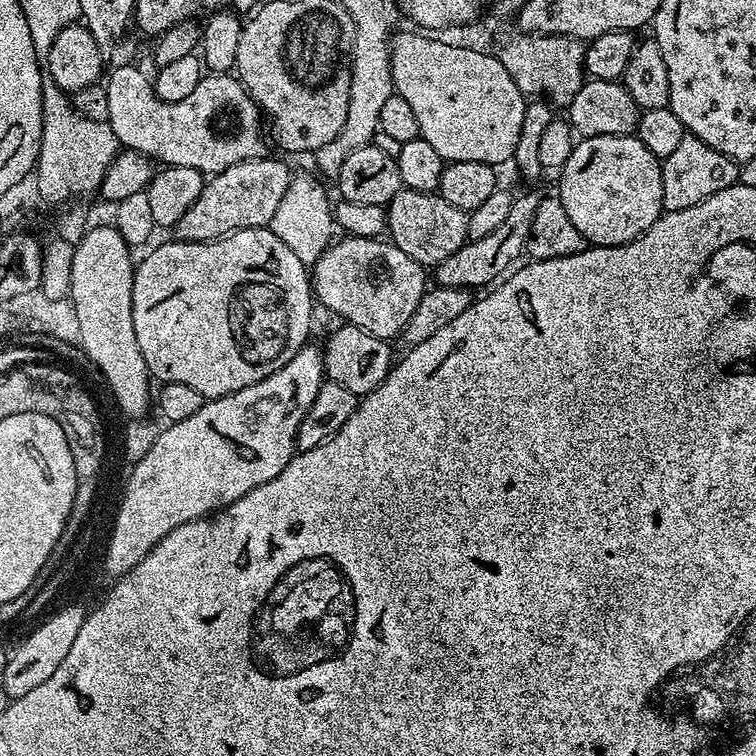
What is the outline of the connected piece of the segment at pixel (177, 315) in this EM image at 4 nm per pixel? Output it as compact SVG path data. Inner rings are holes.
M271 227L247 228L231 232L220 240L211 240L205 244L195 244L184 240L173 239L172 244L160 244L144 261L135 265L134 290L132 291L132 313L134 314L134 338L139 349L147 356L147 365L152 371L152 378L160 384L179 382L192 389L198 390L208 400L217 400L219 396L234 394L246 386L254 386L262 382L262 378L270 378L298 350L302 350L308 343L308 331L312 328L312 304L314 308L314 293L310 279L309 265L303 264L285 244L272 232Z

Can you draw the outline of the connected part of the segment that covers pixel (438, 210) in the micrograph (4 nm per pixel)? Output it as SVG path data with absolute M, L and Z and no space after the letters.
M401 187L398 194L386 205L388 210L388 231L391 243L402 250L402 254L410 254L414 262L425 266L435 266L446 262L450 254L454 254L468 239L468 213L458 210L458 206L450 206L446 198L436 192L419 192Z

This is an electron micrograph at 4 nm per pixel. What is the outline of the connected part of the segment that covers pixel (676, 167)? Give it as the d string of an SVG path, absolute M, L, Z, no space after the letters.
M685 134L682 142L660 165L664 212L687 212L690 206L704 204L706 198L719 196L722 190L737 187L741 165L726 154L718 154L714 146L706 146L702 138Z

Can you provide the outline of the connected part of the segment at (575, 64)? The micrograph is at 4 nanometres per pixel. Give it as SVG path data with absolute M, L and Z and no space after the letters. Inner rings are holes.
M515 34L498 49L506 74L514 78L514 86L528 98L543 98L552 106L567 106L584 85L585 41L572 36L538 36Z

